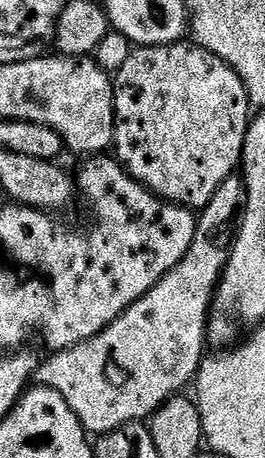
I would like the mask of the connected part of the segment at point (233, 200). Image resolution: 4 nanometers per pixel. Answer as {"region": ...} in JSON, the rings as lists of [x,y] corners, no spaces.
{"region":[[[234,173],[222,181],[222,185],[218,185],[218,193],[214,193],[199,212],[194,241],[180,264],[163,275],[141,299],[134,301],[134,305],[127,307],[109,327],[102,329],[102,333],[65,351],[51,352],[47,356],[49,359],[41,362],[35,382],[58,392],[85,431],[99,437],[127,423],[147,420],[167,399],[179,396],[183,392],[180,390],[195,380],[196,372],[206,358],[204,347],[208,337],[208,317],[216,284],[228,264],[245,198],[244,180],[239,174]]]}

